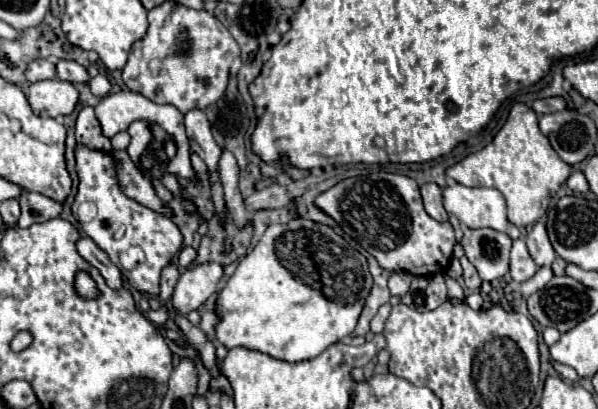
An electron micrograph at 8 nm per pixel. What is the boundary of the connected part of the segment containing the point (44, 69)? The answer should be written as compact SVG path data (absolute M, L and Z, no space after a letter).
M37 58L33 60L27 70L25 70L25 78L29 82L39 82L39 80L47 80L47 78L55 78L57 72L55 72L55 64L49 62L49 60L43 60L43 58Z

